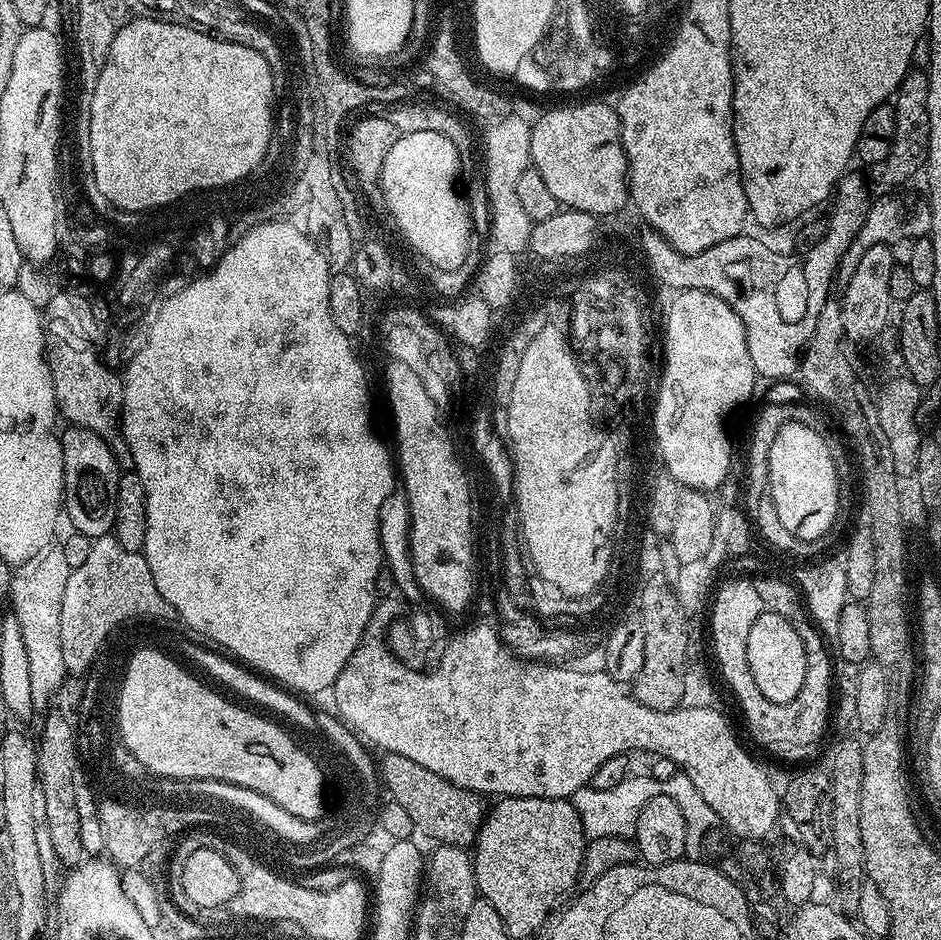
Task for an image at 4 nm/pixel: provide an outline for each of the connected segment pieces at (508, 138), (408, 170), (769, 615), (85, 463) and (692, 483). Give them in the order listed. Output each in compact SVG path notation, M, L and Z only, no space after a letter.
M507 120L500 127L491 128L488 141L482 145L484 151L484 184L488 187L488 204L492 207L490 222L496 225L496 241L501 248L512 251L519 257L529 247L532 239L533 221L530 219L517 193L518 178L529 167L527 158L527 134L523 122Z
M405 132L396 148L391 148L382 174L385 204L392 204L407 247L425 256L433 264L432 268L441 272L462 266L468 249L474 244L468 204L456 189L460 167L459 150L450 138L442 138L442 134Z
M765 610L761 612L758 622L754 622L754 627L750 630L750 638L746 641L746 658L750 662L750 674L754 674L754 682L758 682L758 690L766 698L770 698L770 702L779 704L796 700L806 682L810 652L809 649L804 649L804 640L792 623L789 617Z
M65 427L60 436L62 462L64 463L64 503L66 520L83 536L95 538L112 532L116 513L116 483L122 471L116 464L112 445L107 439L85 428Z
M693 288L680 290L671 297L664 317L666 317L664 326L662 322L662 340L664 336L664 377L660 380L660 392L655 393L654 396L654 400L660 404L660 408L658 414L651 416L654 420L654 426L657 427L657 436L660 441L660 456L664 459L664 464L669 474L680 486L684 488L694 488L697 492L711 493L724 482L731 466L731 452L734 449L734 444L728 441L728 428L724 425L724 419L726 419L739 404L744 404L751 398L752 391L755 390L756 383L758 383L758 377L754 370L754 362L750 362L750 350L746 346L746 334L742 322L738 318L738 314L734 314L734 310L730 310L730 306L726 302L722 302L722 298L718 298L709 292L694 290Z

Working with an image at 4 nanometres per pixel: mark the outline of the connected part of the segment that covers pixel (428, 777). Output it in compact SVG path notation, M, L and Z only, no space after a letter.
M385 752L378 760L379 779L383 787L388 787L391 799L406 814L410 814L417 833L425 832L430 839L440 844L452 844L456 848L467 849L475 845L476 833L480 831L486 815L486 804L483 804L481 793L471 792L450 783L446 778L418 766L402 754Z

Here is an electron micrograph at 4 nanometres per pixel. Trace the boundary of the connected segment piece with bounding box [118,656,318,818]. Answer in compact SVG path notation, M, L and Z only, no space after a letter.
M134 658L126 674L124 700L118 701L118 722L124 724L125 742L130 754L140 756L140 761L149 764L150 770L172 778L218 778L222 783L238 787L260 788L259 793L266 794L270 802L279 802L284 804L285 810L314 818L318 811L316 771L310 770L310 762L294 754L291 746L286 746L286 735L276 729L277 721L259 711L247 712L231 704L205 684L203 679L183 676L179 669L166 666L162 658Z

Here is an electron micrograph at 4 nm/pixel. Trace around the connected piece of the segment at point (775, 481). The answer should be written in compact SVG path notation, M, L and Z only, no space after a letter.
M783 424L770 446L768 492L779 521L800 540L827 537L840 508L840 480L828 444L807 424Z

